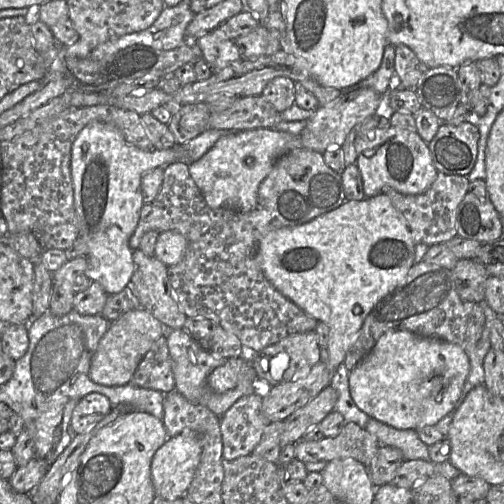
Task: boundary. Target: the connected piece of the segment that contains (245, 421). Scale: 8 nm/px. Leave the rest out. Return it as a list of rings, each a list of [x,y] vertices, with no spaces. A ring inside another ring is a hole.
[[[253,393],[237,400],[221,417],[221,434],[223,440],[223,459],[235,460],[253,453],[260,443],[265,428],[270,424],[262,413],[263,397]]]

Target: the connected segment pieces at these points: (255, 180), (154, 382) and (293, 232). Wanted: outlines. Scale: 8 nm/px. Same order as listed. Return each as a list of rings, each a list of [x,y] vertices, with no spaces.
[[[274,128],[230,132],[220,137],[199,160],[188,165],[188,169],[209,207],[247,213],[256,207],[259,186],[275,162],[290,151],[301,148],[300,135]]]
[[[165,335],[156,340],[145,354],[129,383],[163,394],[175,389],[171,358]]]
[[[382,192],[376,196],[364,198],[361,201],[345,201],[338,208],[322,214],[302,225],[283,227],[270,232],[261,240],[259,244],[260,267],[266,279],[283,296],[291,300],[298,307],[303,309],[318,321],[321,321],[329,326],[330,339],[328,342],[329,356],[327,365],[330,370],[334,371],[335,374],[338,366],[344,361],[346,353],[357,340],[367,315],[384,297],[394,291],[395,288],[405,280],[409,270],[415,264],[415,248],[416,244],[412,238],[412,234],[406,220],[394,207],[389,196]]]

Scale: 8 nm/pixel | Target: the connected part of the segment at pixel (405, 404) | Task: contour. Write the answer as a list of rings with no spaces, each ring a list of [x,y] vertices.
[[[391,329],[350,372],[349,387],[355,404],[371,418],[399,430],[435,426],[455,407],[469,375],[470,362],[459,345]]]

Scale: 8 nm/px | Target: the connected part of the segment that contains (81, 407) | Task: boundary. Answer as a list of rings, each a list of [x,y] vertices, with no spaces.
[[[97,392],[89,393],[75,406],[71,416],[71,426],[76,435],[101,421],[112,410],[110,400]]]

